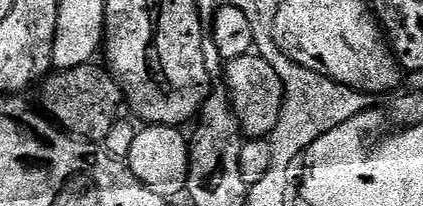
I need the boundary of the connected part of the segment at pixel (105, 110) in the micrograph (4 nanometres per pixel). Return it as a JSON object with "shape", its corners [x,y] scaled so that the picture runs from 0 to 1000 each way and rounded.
{"shape":[[[213,301],[196,320],[149,330],[109,369],[95,413],[95,519],[151,636],[187,660],[194,680],[243,689],[253,650],[262,650],[262,612],[272,612],[272,592],[288,558],[291,451],[265,345],[246,325],[227,330],[225,316],[227,306]]]}

